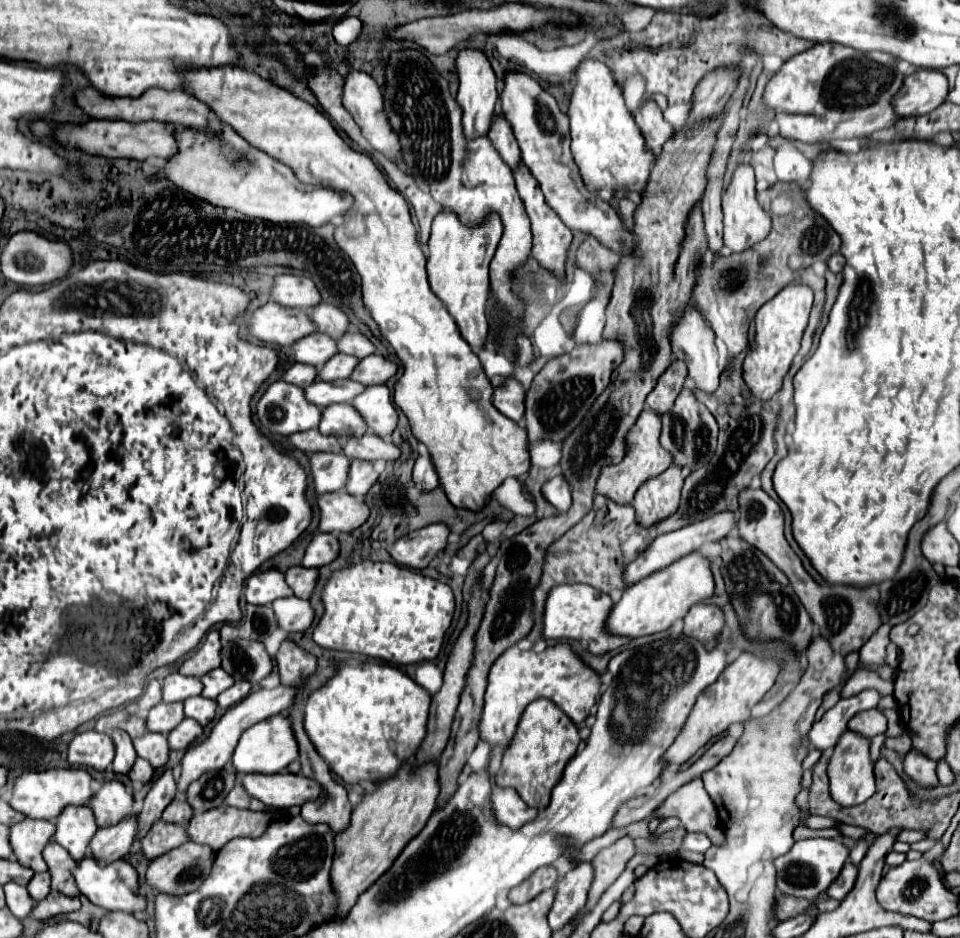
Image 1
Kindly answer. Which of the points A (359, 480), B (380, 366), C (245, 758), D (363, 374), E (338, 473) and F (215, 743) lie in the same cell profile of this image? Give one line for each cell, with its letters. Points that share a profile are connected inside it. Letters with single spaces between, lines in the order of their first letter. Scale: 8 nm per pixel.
A
B D
C
E
F

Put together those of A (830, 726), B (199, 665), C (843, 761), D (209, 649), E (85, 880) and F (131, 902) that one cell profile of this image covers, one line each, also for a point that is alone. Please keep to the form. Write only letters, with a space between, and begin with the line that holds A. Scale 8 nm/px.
A
B D
C
E F

